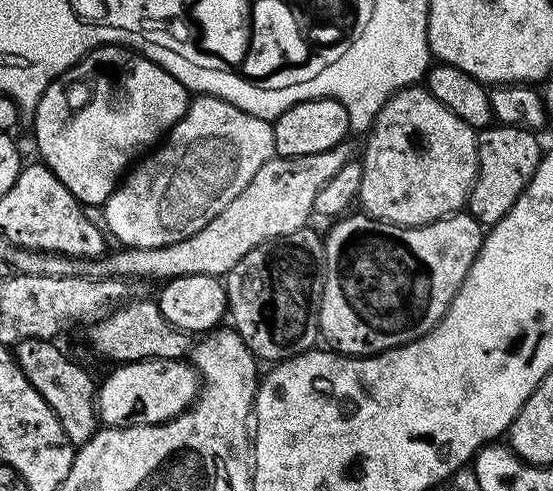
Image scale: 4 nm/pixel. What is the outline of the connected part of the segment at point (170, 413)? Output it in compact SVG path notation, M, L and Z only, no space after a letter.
M151 358L141 362L125 362L112 368L105 382L101 381L96 395L98 418L105 427L119 426L161 426L171 418L187 410L196 401L200 393L200 379L196 367L184 360L166 360Z

